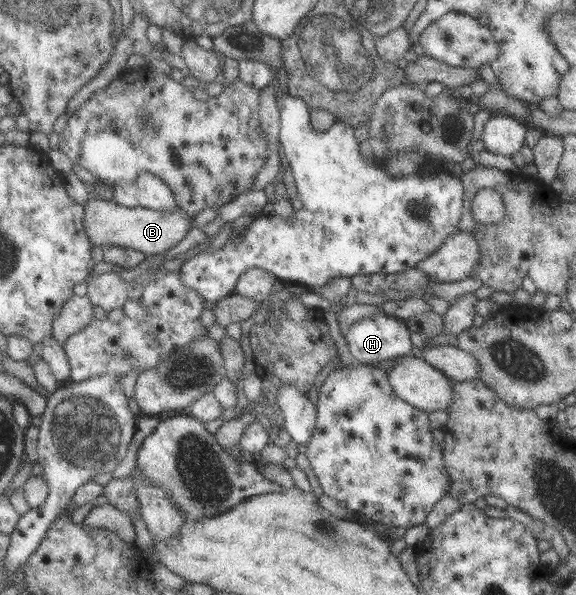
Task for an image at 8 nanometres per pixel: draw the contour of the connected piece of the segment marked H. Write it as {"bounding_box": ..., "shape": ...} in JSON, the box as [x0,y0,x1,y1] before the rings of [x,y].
{"bounding_box":[343,312,414,365],"shape":[[[382,312],[356,320],[343,337],[355,362],[360,365],[385,365],[391,359],[407,355],[414,347],[408,329],[403,319]]]}

